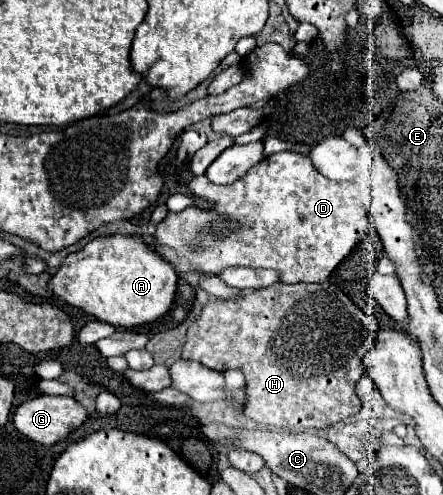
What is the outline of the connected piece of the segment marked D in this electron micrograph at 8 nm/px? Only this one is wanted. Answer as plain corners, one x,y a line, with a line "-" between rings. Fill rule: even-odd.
279,152
273,156
263,158
259,164
255,164
243,178
239,178
235,184
227,184
227,186
215,186
211,184
205,176
197,176
189,182
189,190
195,198
201,198
209,204
209,208
199,208
199,206
189,206
177,214
169,212
165,220
161,220
157,224
155,236
153,236
153,244
149,244
163,260
167,260
175,272
205,272
205,274
219,274
223,268
227,266
249,266
249,268
265,268
265,270
275,270
279,272
279,282
283,284
297,284
297,282
325,282
329,278
329,274
351,253
353,248
363,240
363,236
369,232
371,220
369,214
361,202
359,190
355,182
335,182
335,180
327,180
325,176
321,176
311,160
303,154
297,152

